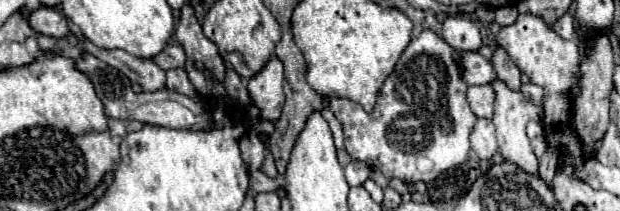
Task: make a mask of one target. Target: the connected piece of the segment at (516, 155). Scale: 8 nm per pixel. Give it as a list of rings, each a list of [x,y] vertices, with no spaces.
[[[499,79],[493,83],[493,89],[495,89],[495,95],[497,95],[493,123],[497,127],[497,141],[499,141],[499,151],[501,151],[503,159],[515,163],[519,169],[523,169],[529,175],[539,175],[539,159],[535,157],[535,153],[531,149],[529,137],[525,133],[525,127],[527,127],[527,123],[531,119],[541,121],[543,107],[533,105],[529,99],[523,97],[523,93],[515,93],[515,91],[507,89],[507,85],[503,85],[503,81],[499,81]]]

